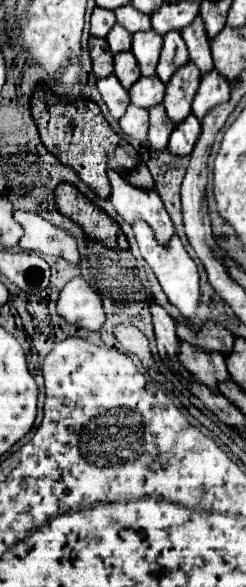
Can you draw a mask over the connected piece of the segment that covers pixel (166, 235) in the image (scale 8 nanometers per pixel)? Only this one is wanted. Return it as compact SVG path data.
M109 169L107 175L111 181L109 201L115 205L117 213L129 223L133 223L135 217L143 217L155 231L157 241L161 245L167 245L175 229L159 193L155 189L135 187L121 173L113 169Z

